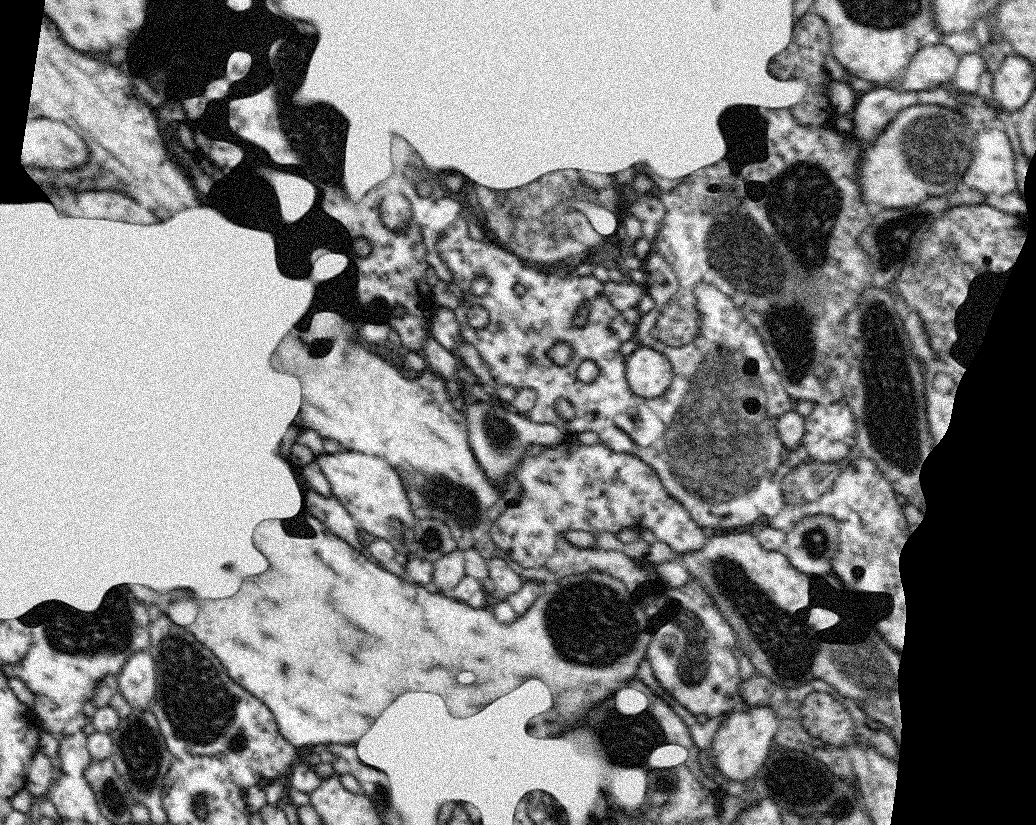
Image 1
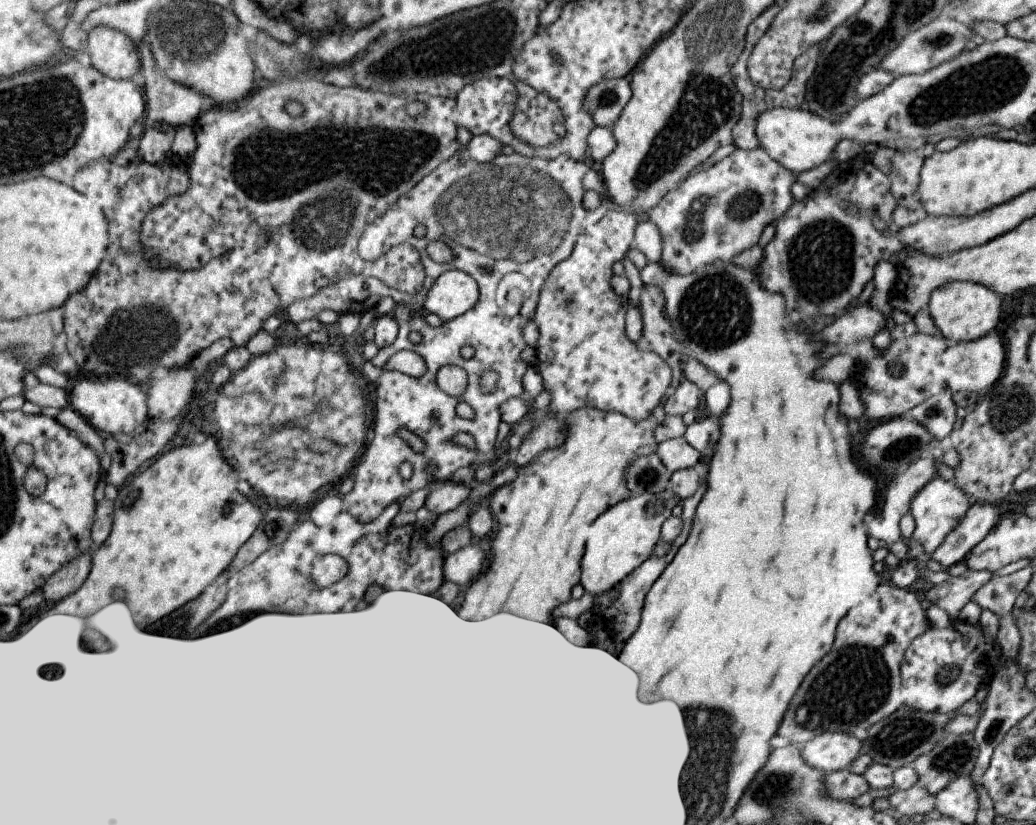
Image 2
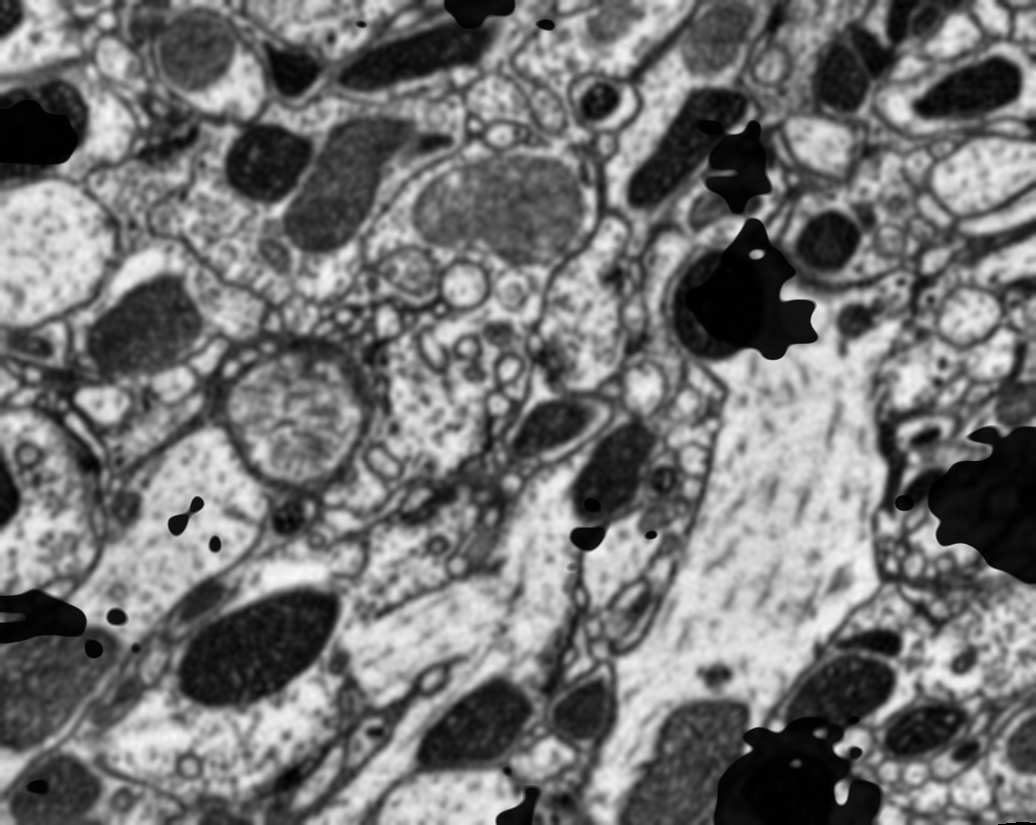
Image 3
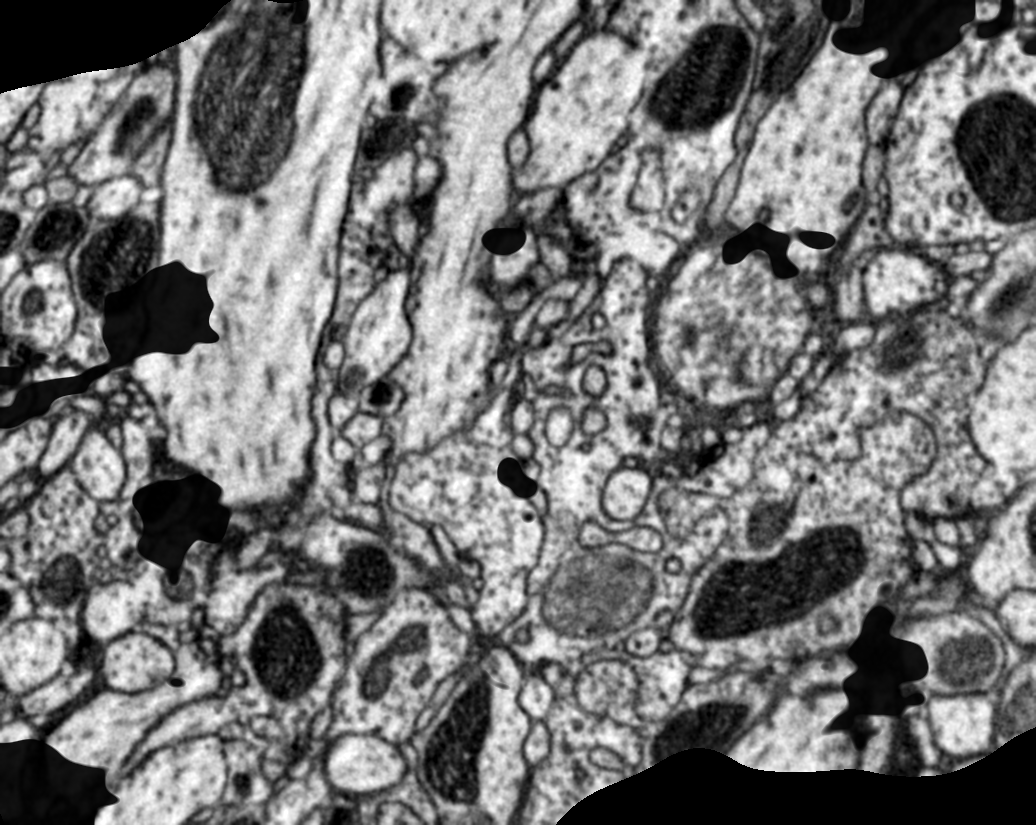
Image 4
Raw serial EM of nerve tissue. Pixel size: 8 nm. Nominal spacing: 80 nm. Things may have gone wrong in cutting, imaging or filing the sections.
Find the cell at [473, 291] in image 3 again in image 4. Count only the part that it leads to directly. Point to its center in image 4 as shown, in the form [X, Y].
[626, 490]

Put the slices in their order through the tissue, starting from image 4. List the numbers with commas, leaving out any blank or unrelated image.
4, 2, 1, 3

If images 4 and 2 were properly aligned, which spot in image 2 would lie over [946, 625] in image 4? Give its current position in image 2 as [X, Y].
[189, 66]

